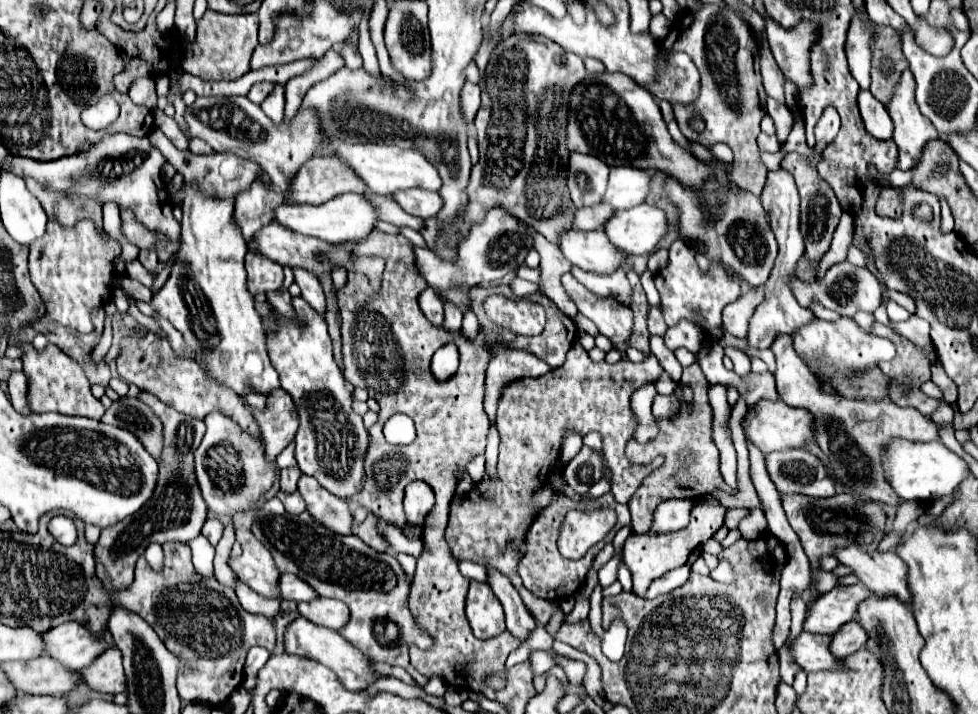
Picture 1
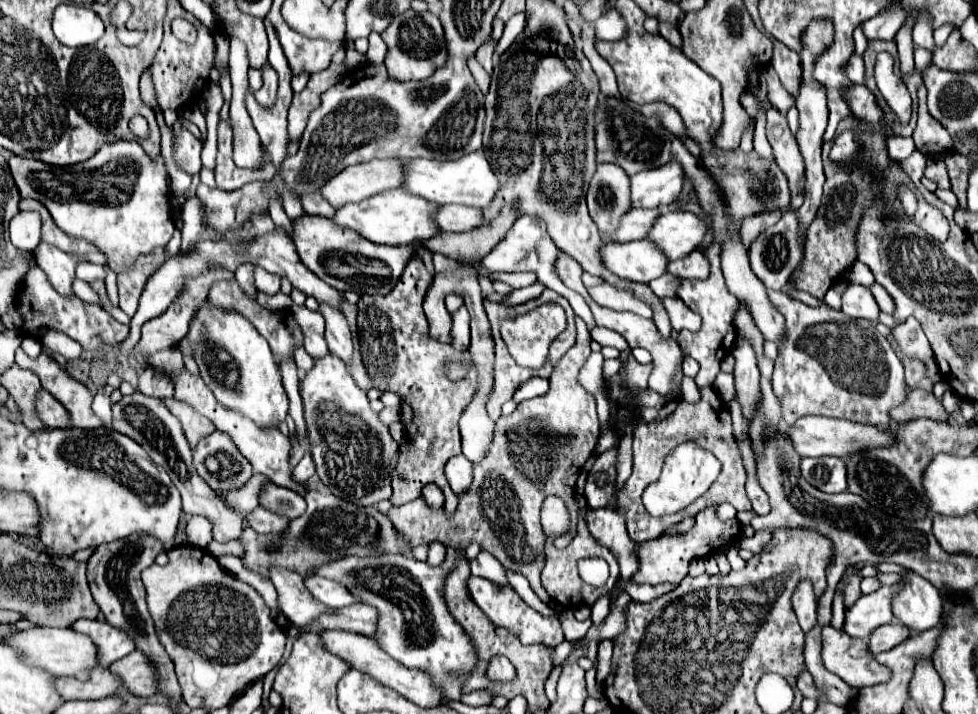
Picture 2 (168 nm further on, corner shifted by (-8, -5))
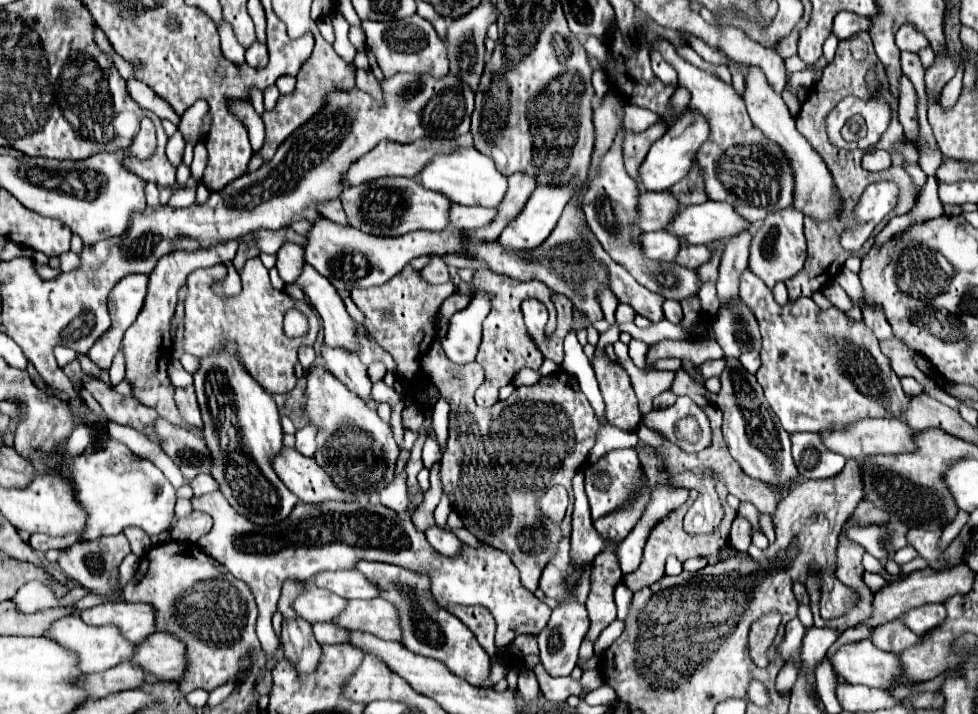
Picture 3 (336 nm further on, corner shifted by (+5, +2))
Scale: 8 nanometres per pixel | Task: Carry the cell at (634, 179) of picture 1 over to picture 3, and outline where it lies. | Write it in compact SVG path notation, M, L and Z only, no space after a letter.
M696 109L686 111L666 133L662 139L658 139L650 151L648 157L644 159L642 167L640 167L640 189L644 191L666 191L670 189L674 183L678 183L682 177L686 177L686 173L690 171L690 167L696 161L696 153L700 149L700 145L708 139L708 131L710 125L706 121L704 115L700 115Z

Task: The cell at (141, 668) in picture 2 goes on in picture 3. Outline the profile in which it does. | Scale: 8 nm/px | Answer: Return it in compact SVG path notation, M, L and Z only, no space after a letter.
M160 631L136 647L134 663L152 671L158 681L180 679L188 669L186 643L172 633Z

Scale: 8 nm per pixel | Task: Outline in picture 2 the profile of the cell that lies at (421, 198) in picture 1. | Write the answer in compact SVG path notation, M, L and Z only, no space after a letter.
M445 204L433 212L433 220L445 232L469 232L481 224L481 210L461 204Z

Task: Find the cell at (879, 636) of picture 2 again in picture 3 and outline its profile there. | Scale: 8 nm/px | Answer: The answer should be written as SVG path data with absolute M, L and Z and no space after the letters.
M894 619L892 623L884 623L872 631L872 643L890 653L900 653L906 647L914 647L920 643L920 635L912 633L900 619Z

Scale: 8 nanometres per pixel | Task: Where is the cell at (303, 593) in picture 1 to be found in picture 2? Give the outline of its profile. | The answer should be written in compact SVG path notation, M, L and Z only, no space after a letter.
M309 576L305 578L305 588L329 608L343 608L357 602L357 598L353 598L353 594L349 594L339 582L333 582L327 578Z

